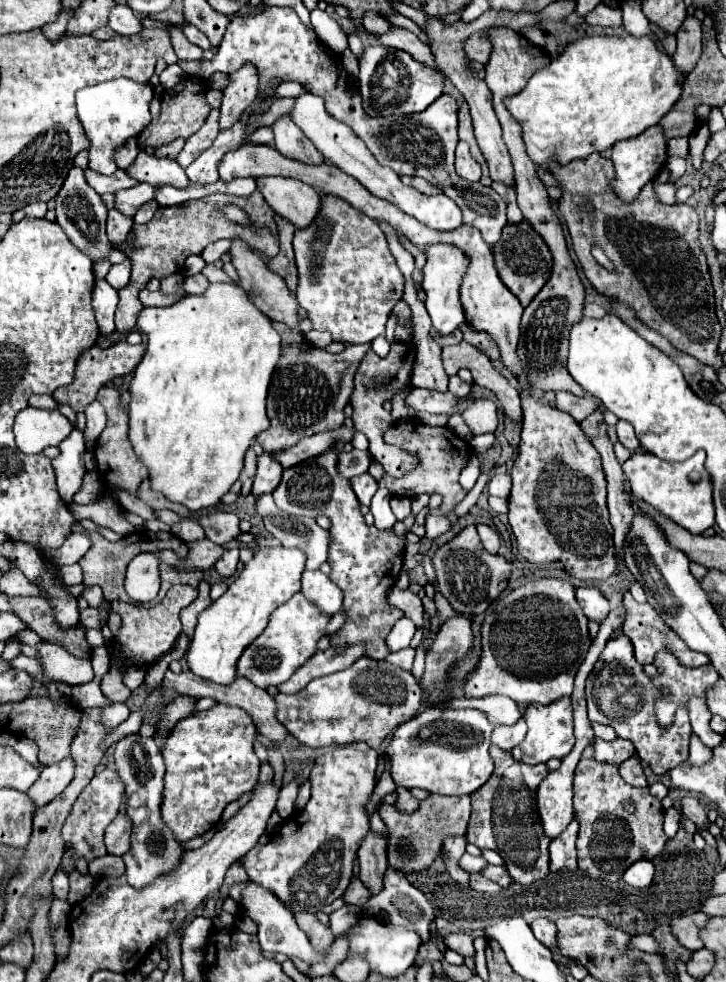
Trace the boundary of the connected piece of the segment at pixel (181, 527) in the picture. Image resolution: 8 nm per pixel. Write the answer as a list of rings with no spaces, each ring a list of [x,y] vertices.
[[[184,520],[173,525],[171,532],[185,543],[205,537],[203,528],[198,523],[190,520]]]

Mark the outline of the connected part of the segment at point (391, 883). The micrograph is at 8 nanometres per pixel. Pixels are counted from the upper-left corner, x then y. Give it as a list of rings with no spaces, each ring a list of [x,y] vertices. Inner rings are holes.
[[[388,866],[384,874],[384,890],[364,904],[364,912],[376,916],[380,910],[388,912],[390,924],[406,926],[426,942],[430,938],[430,924],[434,922],[434,908],[426,896],[414,888],[406,876]]]

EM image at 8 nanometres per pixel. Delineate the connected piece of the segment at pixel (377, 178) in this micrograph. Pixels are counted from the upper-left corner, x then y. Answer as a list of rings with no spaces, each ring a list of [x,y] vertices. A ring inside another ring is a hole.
[[[302,92],[300,96],[294,98],[294,106],[288,112],[288,116],[294,120],[294,124],[298,124],[298,128],[302,128],[306,138],[324,154],[326,160],[330,160],[342,172],[354,176],[374,196],[392,202],[402,212],[414,216],[416,220],[420,220],[422,224],[426,224],[426,226],[430,226],[434,230],[454,230],[454,228],[458,228],[462,224],[462,214],[460,214],[460,208],[456,206],[454,200],[450,200],[446,194],[426,196],[426,194],[418,192],[416,188],[410,188],[410,186],[402,184],[402,180],[398,178],[398,174],[392,168],[380,166],[374,160],[374,156],[366,148],[366,144],[362,144],[362,140],[358,140],[358,136],[354,136],[354,130],[350,126],[342,124],[340,120],[334,120],[324,110],[324,100],[320,96],[310,94],[310,92]]]

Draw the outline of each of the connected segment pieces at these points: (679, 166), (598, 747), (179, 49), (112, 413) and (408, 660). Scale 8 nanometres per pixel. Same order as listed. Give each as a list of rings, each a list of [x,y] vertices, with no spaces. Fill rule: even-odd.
[[[668,158],[666,160],[666,166],[668,166],[668,170],[670,170],[670,180],[672,182],[676,182],[676,180],[680,180],[682,178],[682,174],[686,172],[686,160],[684,158]]]
[[[622,738],[614,742],[604,742],[604,740],[594,742],[594,758],[604,764],[622,764],[632,754],[634,754],[634,746]]]
[[[168,24],[166,26],[166,32],[170,34],[170,40],[172,40],[172,46],[176,50],[176,56],[180,60],[202,60],[202,50],[198,46],[194,46],[192,42],[186,40],[186,36],[182,34],[182,30],[178,26],[172,26]]]
[[[102,386],[100,392],[98,392],[98,398],[96,398],[104,410],[106,410],[106,416],[108,416],[108,424],[104,428],[104,432],[100,434],[100,438],[96,440],[96,448],[94,448],[94,456],[96,456],[96,462],[98,462],[98,472],[100,476],[104,478],[106,484],[112,484],[114,488],[124,488],[128,490],[130,494],[136,494],[140,482],[144,478],[148,478],[148,470],[146,466],[138,460],[138,456],[134,454],[132,450],[132,444],[128,440],[128,408],[120,408],[118,402],[120,402],[120,394],[116,388],[112,386]]]
[[[402,648],[402,650],[398,650],[398,652],[392,652],[392,654],[388,654],[388,658],[386,658],[390,664],[394,664],[394,666],[400,666],[400,668],[404,668],[404,670],[412,670],[412,662],[414,662],[414,650],[412,648]]]

